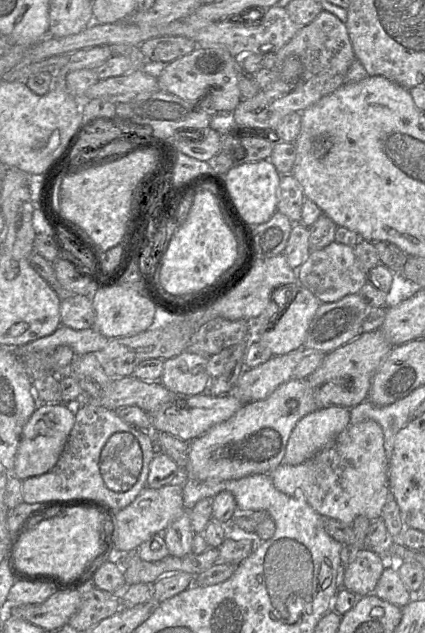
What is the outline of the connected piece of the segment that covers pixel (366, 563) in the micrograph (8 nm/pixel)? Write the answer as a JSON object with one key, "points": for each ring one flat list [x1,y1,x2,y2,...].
{"points":[[360,548,352,554,351,561,345,566,343,588,359,597,371,594,384,570,384,559,373,550]]}

